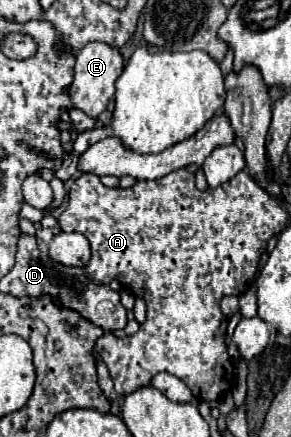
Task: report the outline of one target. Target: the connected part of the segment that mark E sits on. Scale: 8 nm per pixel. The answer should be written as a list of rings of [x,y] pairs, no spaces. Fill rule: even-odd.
[[[90,42],[90,44],[86,44],[76,56],[74,82],[68,88],[74,108],[80,108],[82,112],[86,112],[92,118],[98,118],[106,110],[108,102],[112,100],[112,96],[114,96],[114,82],[122,74],[122,70],[124,70],[124,58],[122,58],[122,54],[116,48],[112,48],[112,46],[104,44],[104,42]]]

